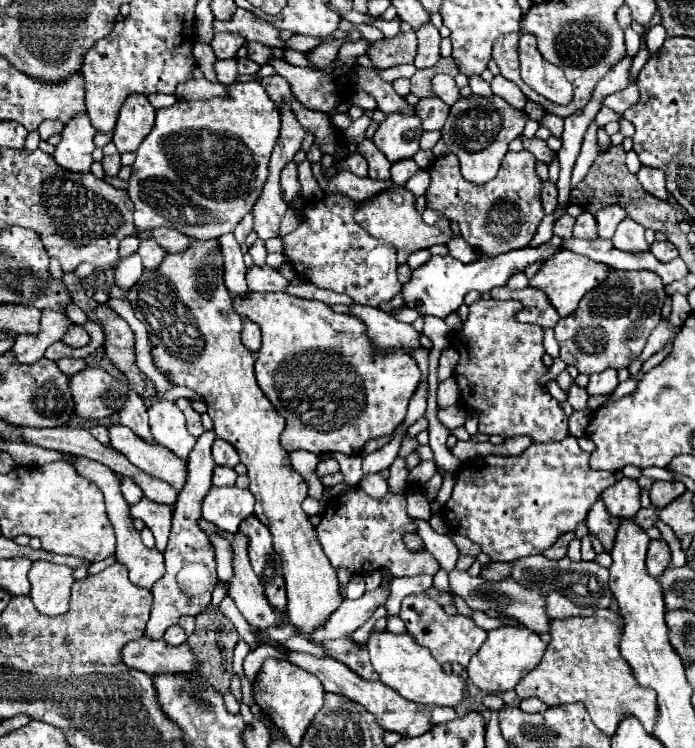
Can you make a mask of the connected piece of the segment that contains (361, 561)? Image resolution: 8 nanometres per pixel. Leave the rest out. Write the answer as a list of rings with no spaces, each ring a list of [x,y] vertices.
[[[358,486],[332,498],[332,504],[324,508],[322,520],[316,526],[324,554],[328,556],[330,564],[336,570],[340,566],[346,566],[352,574],[358,574],[388,568],[394,576],[416,576],[416,574],[434,576],[440,570],[436,558],[428,550],[412,552],[404,544],[402,536],[416,530],[418,526],[414,524],[414,518],[410,518],[406,512],[406,490],[400,494],[388,490],[384,498],[374,500]]]

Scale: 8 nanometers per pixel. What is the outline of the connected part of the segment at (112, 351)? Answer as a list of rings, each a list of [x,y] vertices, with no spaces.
[[[96,304],[94,314],[104,328],[104,350],[108,360],[128,378],[138,396],[146,390],[142,370],[136,366],[136,340],[126,320],[122,320],[108,304]]]

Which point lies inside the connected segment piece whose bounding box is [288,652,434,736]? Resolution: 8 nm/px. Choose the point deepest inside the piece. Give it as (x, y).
(393, 713)

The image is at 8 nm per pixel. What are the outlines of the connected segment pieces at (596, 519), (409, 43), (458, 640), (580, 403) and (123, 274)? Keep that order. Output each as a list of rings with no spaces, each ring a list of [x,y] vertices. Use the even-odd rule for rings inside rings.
[[[596,500],[594,506],[590,508],[588,516],[586,516],[586,526],[588,526],[588,532],[594,534],[606,548],[606,552],[612,550],[614,542],[616,542],[616,530],[620,528],[620,518],[612,516],[604,502],[602,500]]]
[[[400,32],[392,40],[380,40],[372,42],[366,50],[366,56],[370,58],[372,66],[378,70],[386,70],[398,64],[412,64],[416,58],[418,38],[410,32]]]
[[[410,594],[410,596],[406,596],[402,600],[400,614],[402,614],[402,622],[406,624],[408,634],[420,646],[426,646],[440,664],[460,662],[462,666],[466,666],[470,662],[470,658],[480,650],[480,646],[486,640],[486,632],[482,628],[478,628],[472,618],[466,618],[462,614],[448,616],[444,612],[444,608],[426,594]]]
[[[572,384],[570,388],[568,388],[568,402],[572,404],[572,408],[574,410],[582,410],[582,408],[586,408],[586,402],[588,402],[588,392],[584,390],[584,388],[580,388],[578,384]]]
[[[132,254],[128,258],[120,258],[118,268],[114,270],[114,280],[116,286],[120,286],[122,290],[130,290],[132,284],[136,284],[136,280],[142,276],[142,262],[138,254]]]

